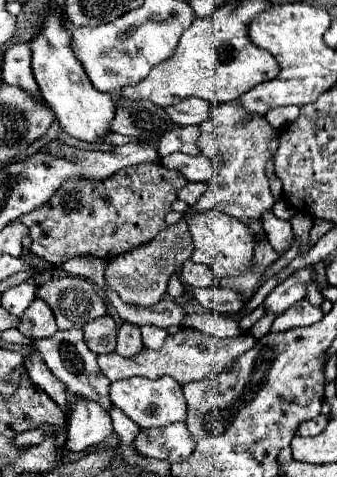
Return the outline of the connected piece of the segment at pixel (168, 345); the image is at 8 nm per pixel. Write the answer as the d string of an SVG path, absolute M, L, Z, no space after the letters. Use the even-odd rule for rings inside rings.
M181 327L179 333L169 335L163 343L163 347L159 351L153 349L141 349L137 355L133 357L121 357L117 353L107 353L107 355L99 355L97 363L101 373L109 379L109 381L121 381L121 379L129 379L135 375L147 377L147 379L159 379L163 375L173 377L177 383L185 385L191 381L201 381L213 373L223 371L227 365L231 365L231 361L235 361L241 353L249 351L255 345L255 339L251 335L235 335L235 337L211 337L207 333L201 333L197 329L189 329L189 327Z

